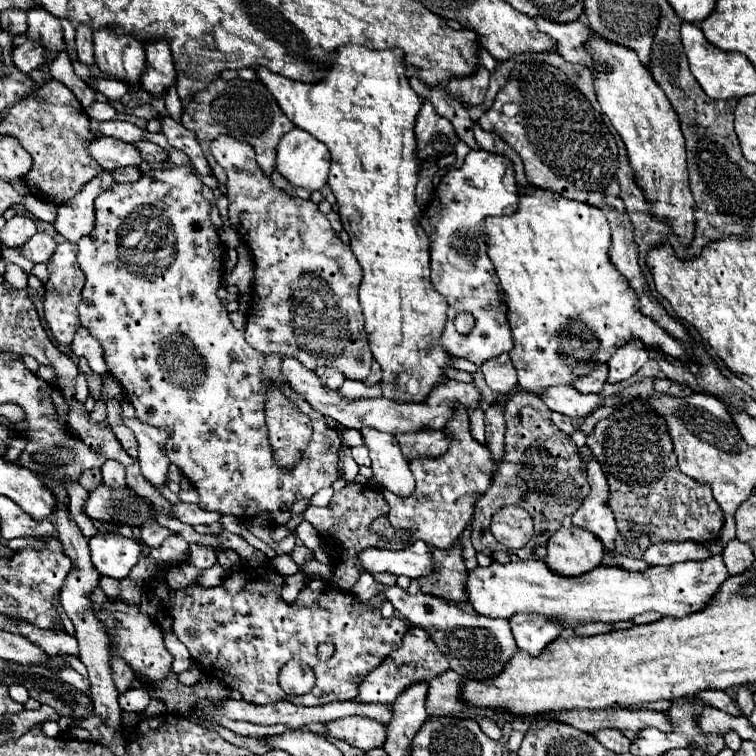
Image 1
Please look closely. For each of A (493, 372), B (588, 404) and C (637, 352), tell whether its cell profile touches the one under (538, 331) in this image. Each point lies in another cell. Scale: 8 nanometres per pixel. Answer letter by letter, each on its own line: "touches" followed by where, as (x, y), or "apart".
A: touches (514, 368)
B: touches (556, 385)
C: touches (627, 342)

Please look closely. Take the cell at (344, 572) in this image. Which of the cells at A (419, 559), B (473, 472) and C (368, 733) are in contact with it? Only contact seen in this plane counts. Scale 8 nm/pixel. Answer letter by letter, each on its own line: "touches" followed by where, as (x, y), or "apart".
A: touches (374, 546)
B: touches (385, 501)
C: apart

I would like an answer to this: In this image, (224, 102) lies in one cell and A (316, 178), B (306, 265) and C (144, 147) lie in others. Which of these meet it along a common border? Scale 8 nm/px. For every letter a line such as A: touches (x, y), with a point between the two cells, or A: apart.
A: touches (277, 145)
B: touches (241, 141)
C: apart

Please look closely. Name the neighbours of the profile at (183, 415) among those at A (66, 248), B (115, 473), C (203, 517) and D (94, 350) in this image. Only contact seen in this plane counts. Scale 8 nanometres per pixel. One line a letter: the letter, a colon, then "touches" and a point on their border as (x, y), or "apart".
A: touches (83, 284)
B: apart
C: touches (210, 510)
D: touches (99, 343)

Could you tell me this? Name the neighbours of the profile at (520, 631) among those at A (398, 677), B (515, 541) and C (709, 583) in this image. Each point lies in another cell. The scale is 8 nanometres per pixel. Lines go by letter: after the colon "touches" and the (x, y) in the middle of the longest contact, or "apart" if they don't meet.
A: apart
B: apart
C: touches (540, 616)

